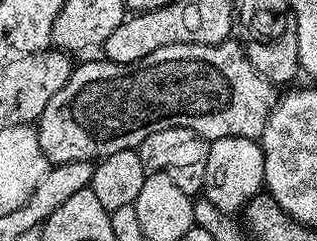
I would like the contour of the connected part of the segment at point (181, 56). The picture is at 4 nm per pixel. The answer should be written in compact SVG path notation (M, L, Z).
M227 39L219 43L219 45L176 43L172 47L160 47L160 51L152 51L152 55L144 55L144 59L140 59L131 65L112 64L105 59L90 61L80 66L77 64L70 72L68 83L64 83L64 87L56 95L52 95L52 100L39 117L36 128L38 130L38 138L40 139L41 151L49 162L58 164L68 161L99 161L108 155L116 155L116 151L137 149L139 145L142 145L144 139L155 134L156 131L168 131L172 127L191 129L194 133L199 133L202 137L210 139L215 137L257 138L271 120L279 96L279 90L271 81L264 79L264 75L260 75L256 71L256 67L252 67L252 63L246 57L245 48L241 44L237 45L234 39Z

